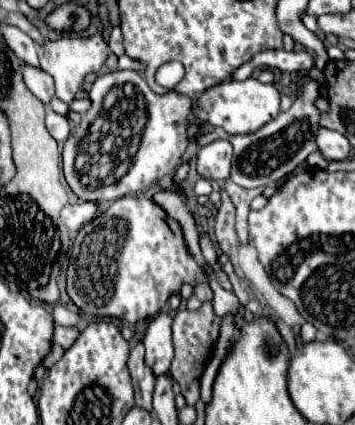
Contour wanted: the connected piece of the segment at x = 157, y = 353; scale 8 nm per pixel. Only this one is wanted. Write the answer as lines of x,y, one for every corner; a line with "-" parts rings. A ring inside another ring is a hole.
161,311
153,317
147,327
147,335
143,339
147,355
145,361
153,369
155,375
163,375
169,371
173,359
173,337
171,337
171,321
173,315
169,311

